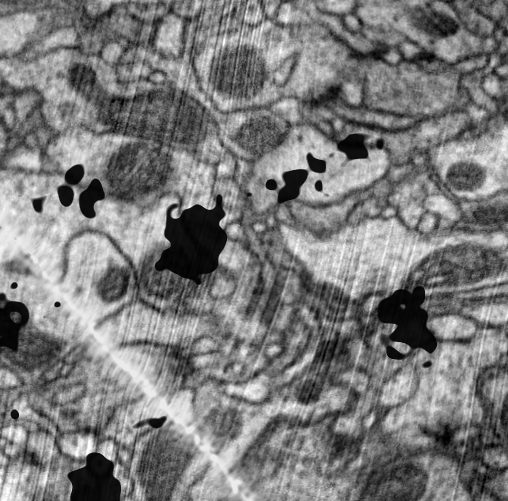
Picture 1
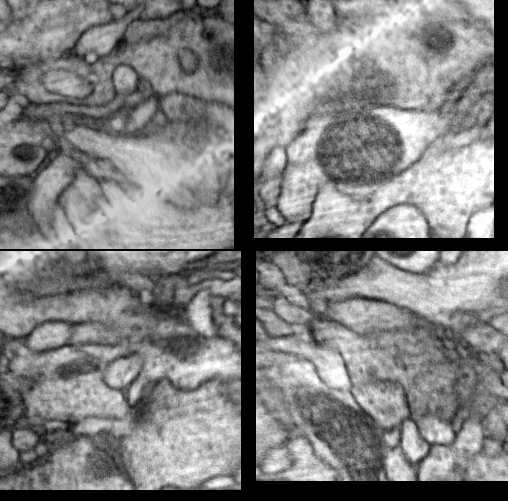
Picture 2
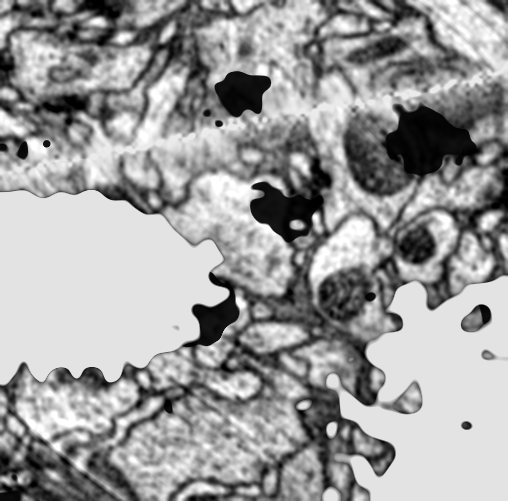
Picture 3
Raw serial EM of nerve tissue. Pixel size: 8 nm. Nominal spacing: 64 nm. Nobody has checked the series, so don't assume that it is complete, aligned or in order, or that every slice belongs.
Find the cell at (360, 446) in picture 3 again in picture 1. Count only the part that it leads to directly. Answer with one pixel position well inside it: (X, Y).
(128, 422)

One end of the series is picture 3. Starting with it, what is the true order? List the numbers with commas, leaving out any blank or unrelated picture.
3, 2, 1

